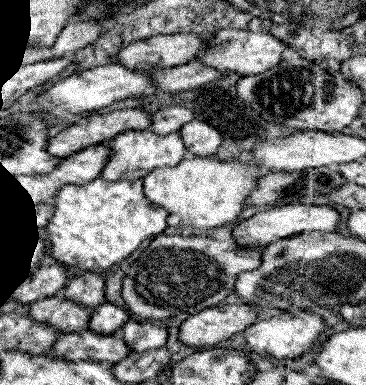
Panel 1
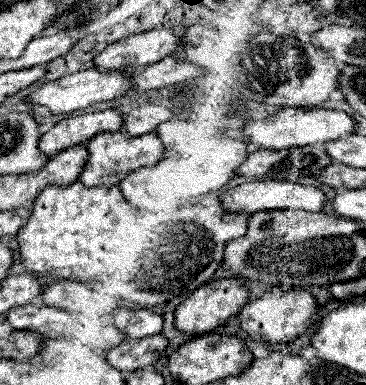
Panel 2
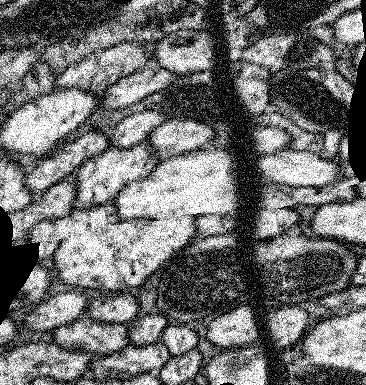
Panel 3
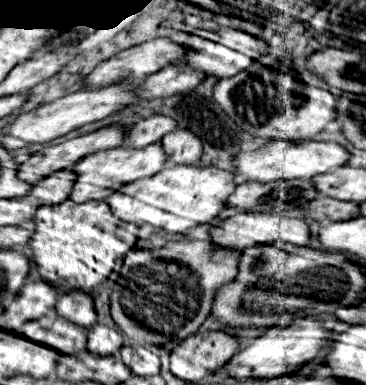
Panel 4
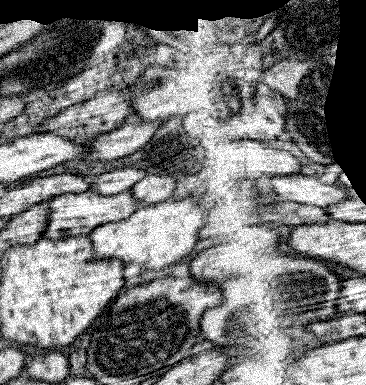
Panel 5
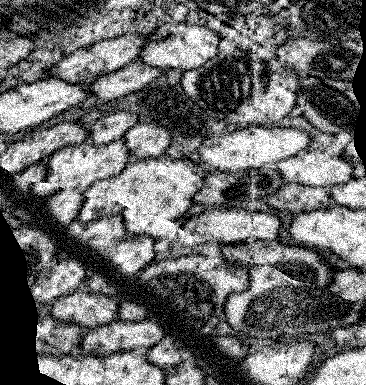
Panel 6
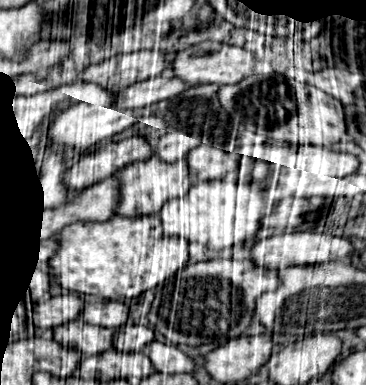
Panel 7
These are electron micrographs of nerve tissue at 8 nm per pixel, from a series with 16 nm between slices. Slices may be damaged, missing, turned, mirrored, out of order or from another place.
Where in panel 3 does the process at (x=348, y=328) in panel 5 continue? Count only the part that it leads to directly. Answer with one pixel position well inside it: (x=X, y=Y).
(x=354, y=299)

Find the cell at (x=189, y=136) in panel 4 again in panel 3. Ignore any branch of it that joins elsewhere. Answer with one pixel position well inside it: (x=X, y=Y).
(x=179, y=137)

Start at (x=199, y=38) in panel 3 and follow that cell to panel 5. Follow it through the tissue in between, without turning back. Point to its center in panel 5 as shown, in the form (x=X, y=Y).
(x=162, y=94)

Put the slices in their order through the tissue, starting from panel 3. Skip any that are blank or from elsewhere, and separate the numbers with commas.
3, 7, 5, 6, 1, 2, 4

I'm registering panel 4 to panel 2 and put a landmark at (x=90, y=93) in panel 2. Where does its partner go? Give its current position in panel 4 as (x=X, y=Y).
(x=76, y=117)

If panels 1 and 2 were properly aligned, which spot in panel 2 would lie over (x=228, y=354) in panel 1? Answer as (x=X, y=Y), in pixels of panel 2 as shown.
(x=222, y=342)

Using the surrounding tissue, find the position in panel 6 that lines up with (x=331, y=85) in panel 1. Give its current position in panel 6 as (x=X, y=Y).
(x=268, y=74)

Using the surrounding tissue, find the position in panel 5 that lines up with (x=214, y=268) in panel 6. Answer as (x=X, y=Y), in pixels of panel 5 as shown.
(x=186, y=289)

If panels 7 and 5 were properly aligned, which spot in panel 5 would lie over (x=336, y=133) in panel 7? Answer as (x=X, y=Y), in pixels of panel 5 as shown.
(x=274, y=129)

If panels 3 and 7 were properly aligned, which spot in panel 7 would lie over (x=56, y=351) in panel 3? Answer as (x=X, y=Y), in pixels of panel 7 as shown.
(x=55, y=348)

